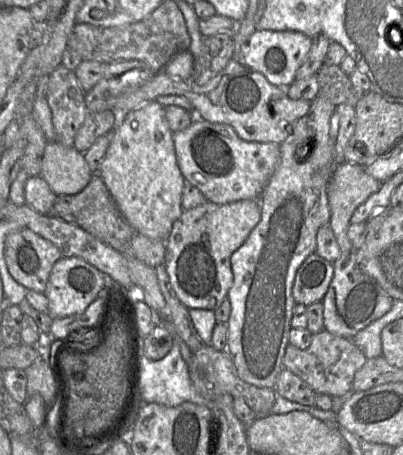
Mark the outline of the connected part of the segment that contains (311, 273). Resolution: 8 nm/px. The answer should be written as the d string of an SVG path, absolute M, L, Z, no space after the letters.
M311 253L298 268L293 287L292 296L296 304L309 306L324 298L333 278L333 263Z

